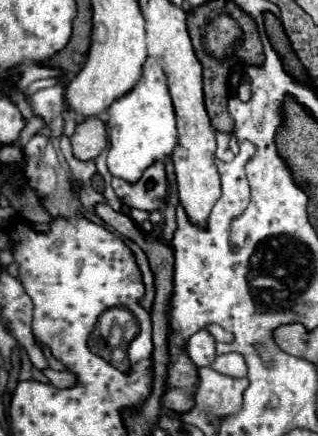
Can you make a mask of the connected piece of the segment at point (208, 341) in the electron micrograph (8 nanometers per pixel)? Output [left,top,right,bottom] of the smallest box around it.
[185,329,215,367]

